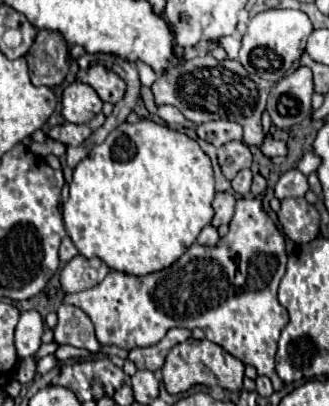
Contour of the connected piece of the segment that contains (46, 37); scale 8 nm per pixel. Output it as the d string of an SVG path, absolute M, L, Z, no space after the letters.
M39 31L27 59L33 69L31 81L35 85L55 87L69 71L69 43L63 41L61 33Z

